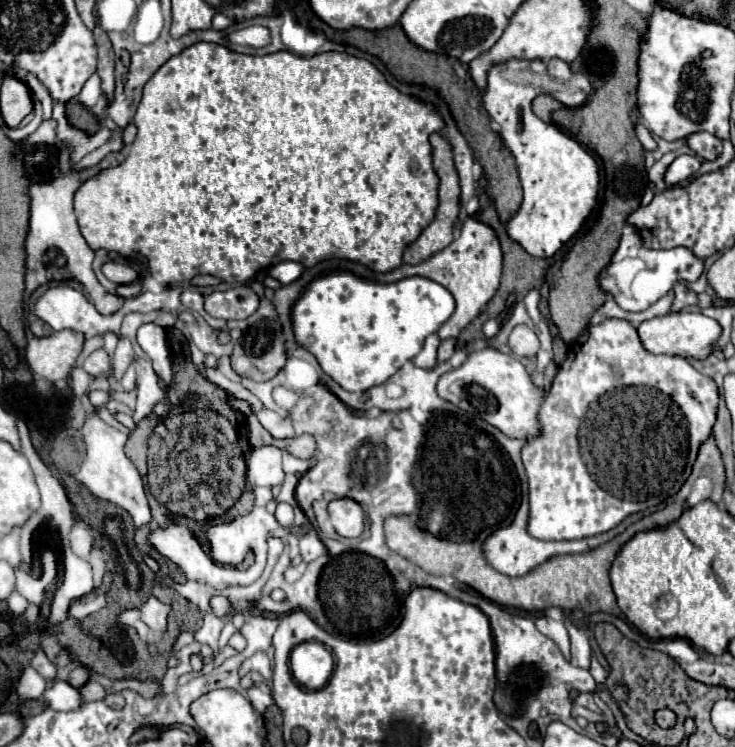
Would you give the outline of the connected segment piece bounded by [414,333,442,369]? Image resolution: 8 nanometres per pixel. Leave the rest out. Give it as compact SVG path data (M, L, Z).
M432 333L432 335L424 341L422 351L414 357L414 363L416 363L418 367L424 367L424 369L432 369L432 367L436 367L436 363L438 363L438 347L440 347L440 343L442 343L442 339L440 339L436 333Z

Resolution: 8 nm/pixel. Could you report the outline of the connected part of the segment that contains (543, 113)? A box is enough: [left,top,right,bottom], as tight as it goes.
[532,95,562,121]

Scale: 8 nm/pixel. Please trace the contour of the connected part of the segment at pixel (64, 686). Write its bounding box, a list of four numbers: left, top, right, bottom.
[44,681,82,711]

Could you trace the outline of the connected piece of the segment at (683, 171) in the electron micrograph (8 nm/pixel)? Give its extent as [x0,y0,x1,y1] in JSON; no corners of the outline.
[666,155,700,185]

